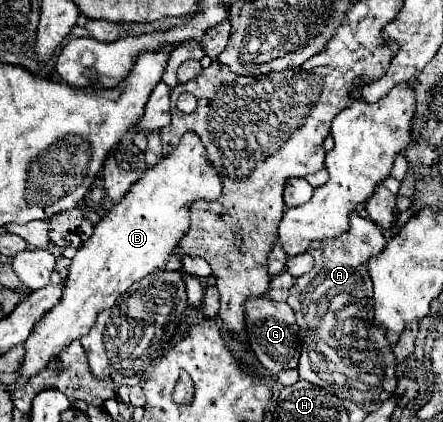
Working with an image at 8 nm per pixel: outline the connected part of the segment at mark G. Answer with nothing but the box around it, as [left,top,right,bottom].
[245,295,299,373]

